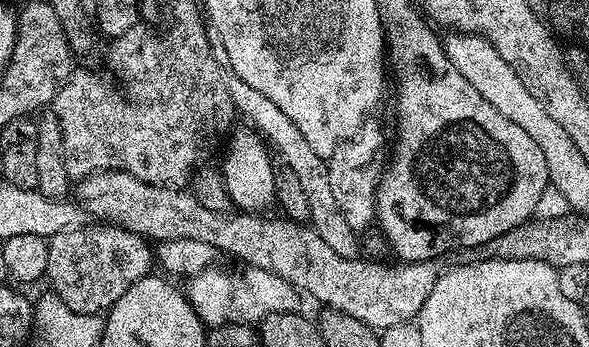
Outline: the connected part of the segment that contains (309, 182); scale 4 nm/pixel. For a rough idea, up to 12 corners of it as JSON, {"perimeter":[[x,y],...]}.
{"perimeter":[[232,73],[236,111],[283,157],[309,199],[310,225],[355,258],[357,234],[329,188],[327,159],[301,128]]}

